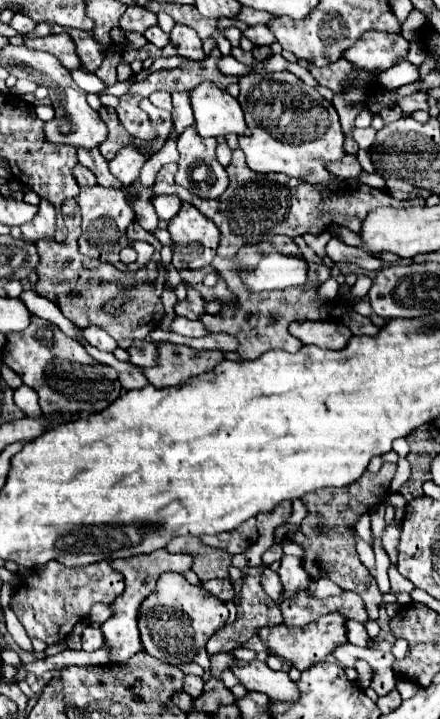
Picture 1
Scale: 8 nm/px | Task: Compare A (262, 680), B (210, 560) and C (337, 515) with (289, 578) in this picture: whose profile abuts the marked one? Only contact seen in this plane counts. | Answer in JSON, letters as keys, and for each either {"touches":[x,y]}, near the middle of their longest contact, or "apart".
{"A":"apart","B":"apart","C":{"touches":[305,569]}}

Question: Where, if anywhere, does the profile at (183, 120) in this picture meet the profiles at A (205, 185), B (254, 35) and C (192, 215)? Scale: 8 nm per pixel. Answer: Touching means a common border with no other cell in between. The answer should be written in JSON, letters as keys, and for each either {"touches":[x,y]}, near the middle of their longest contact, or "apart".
{"A":{"touches":[186,128]},"B":"apart","C":"apart"}

